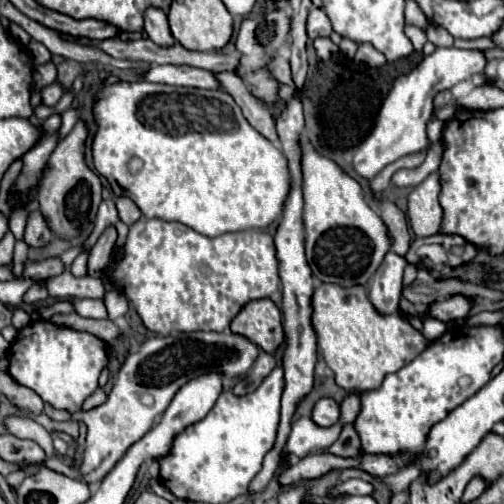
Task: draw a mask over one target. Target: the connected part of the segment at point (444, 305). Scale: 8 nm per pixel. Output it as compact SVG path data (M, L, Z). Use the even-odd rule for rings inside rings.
M455 294L455 296L449 296L445 300L437 300L437 302L429 304L425 308L425 314L429 318L437 318L441 322L459 320L459 318L467 318L469 316L469 310L473 308L473 304L475 304L473 298L463 296L463 294Z

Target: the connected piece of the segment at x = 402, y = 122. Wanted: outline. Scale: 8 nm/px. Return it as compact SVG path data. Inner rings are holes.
M435 48L435 52L425 56L417 64L417 68L413 68L409 74L395 78L393 88L389 90L379 110L375 128L371 130L371 134L365 138L365 142L359 146L359 150L353 156L351 162L353 170L365 180L373 180L387 164L399 160L401 156L429 148L425 128L427 128L427 120L433 114L435 94L449 90L457 82L479 74L483 68L485 68L485 56L479 50Z

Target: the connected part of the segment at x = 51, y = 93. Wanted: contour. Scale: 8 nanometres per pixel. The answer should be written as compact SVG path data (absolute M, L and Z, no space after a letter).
M49 84L41 90L41 100L45 106L55 106L63 94L63 88L59 84Z

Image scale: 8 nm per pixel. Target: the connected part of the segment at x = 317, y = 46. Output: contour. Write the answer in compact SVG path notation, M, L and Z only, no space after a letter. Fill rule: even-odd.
M318 37L313 41L313 47L317 57L322 62L327 62L333 54L339 51L339 47L329 37Z

